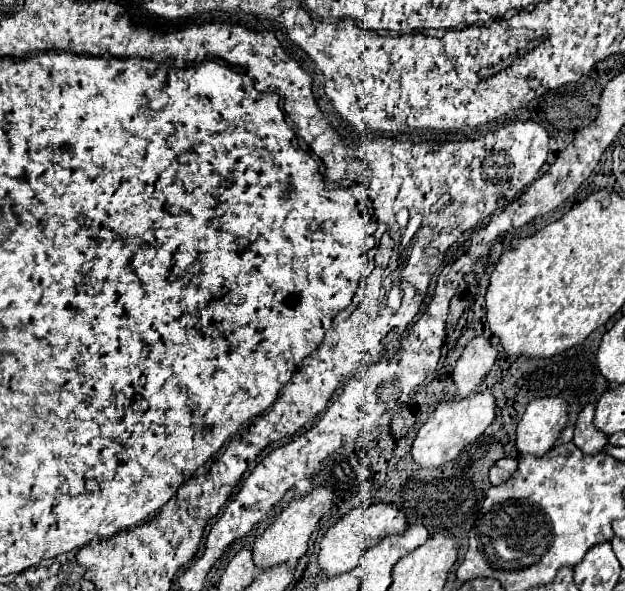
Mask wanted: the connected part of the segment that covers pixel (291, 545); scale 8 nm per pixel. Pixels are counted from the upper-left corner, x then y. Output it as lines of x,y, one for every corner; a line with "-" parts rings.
318,487
312,493
308,493
306,497
292,501
280,513
280,517
264,531
260,541
254,543
254,565
262,571
262,569
270,569
274,565
282,565
282,563
288,563
288,561
302,559
308,551
308,539
310,539
312,531
316,529
318,521
330,511
332,499
334,499
334,495
332,495
330,489

